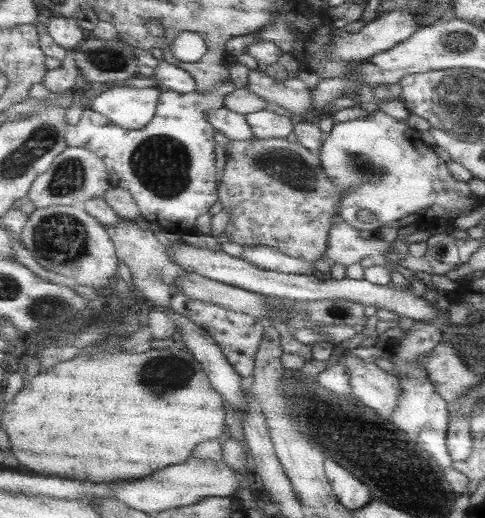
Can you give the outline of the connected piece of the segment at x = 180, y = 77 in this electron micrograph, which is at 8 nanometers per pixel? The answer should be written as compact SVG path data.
M160 61L160 65L154 67L152 79L156 81L156 87L166 89L166 91L178 91L178 93L198 91L198 81L194 79L190 69L182 69L166 61Z

